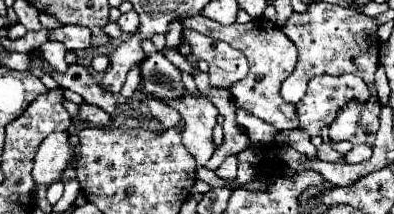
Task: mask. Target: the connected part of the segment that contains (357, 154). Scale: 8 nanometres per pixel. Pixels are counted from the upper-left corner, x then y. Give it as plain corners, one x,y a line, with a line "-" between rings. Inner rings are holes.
354,145
350,153
346,153
346,163
360,163
372,157
372,147
370,145

